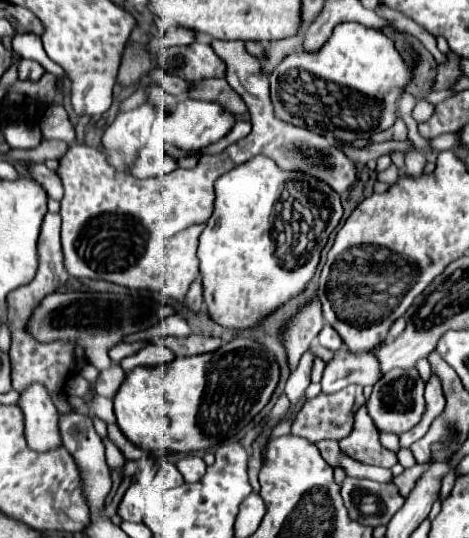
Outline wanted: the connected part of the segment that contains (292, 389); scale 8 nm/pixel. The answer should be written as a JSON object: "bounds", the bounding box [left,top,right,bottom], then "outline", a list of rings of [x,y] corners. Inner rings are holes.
{"bounds":[285,352,313,408],"outline":[[[307,352],[301,356],[299,360],[299,366],[291,372],[289,380],[287,380],[287,386],[285,386],[285,394],[291,398],[291,408],[295,406],[295,402],[301,398],[301,394],[305,392],[305,388],[309,386],[309,374],[311,374],[311,364],[313,364],[313,354]]]}

